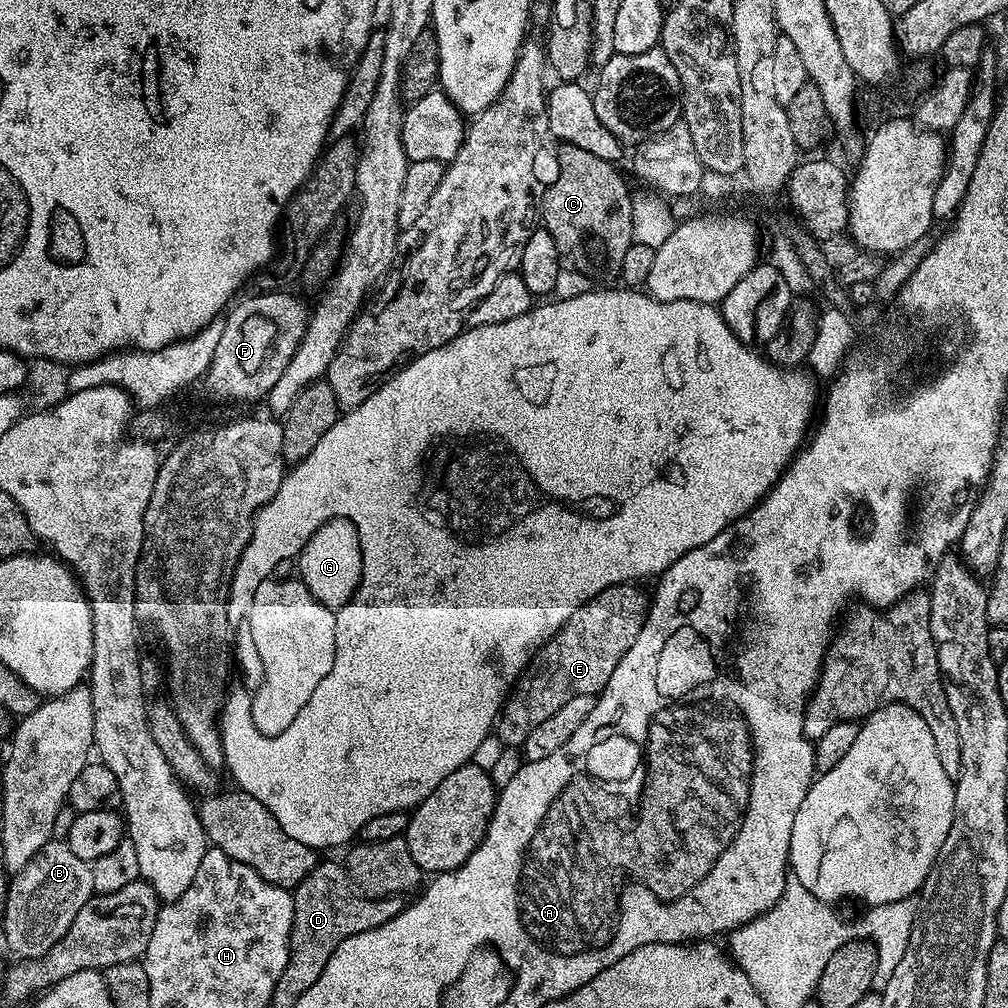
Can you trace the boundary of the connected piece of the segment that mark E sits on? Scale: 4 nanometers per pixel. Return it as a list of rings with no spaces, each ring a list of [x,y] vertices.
[[[631,583],[602,590],[602,594],[574,610],[564,626],[538,649],[496,717],[494,733],[505,746],[519,749],[526,738],[530,738],[530,730],[542,726],[542,722],[562,710],[570,698],[600,695],[626,650],[634,646],[634,638],[642,634],[650,596],[640,588],[643,587]]]

